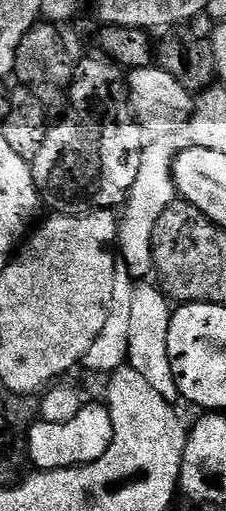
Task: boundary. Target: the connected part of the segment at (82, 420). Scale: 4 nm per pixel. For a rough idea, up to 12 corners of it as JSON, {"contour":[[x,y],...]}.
{"contour":[[103,402],[74,421],[33,422],[28,458],[37,472],[98,461],[114,437]]}

